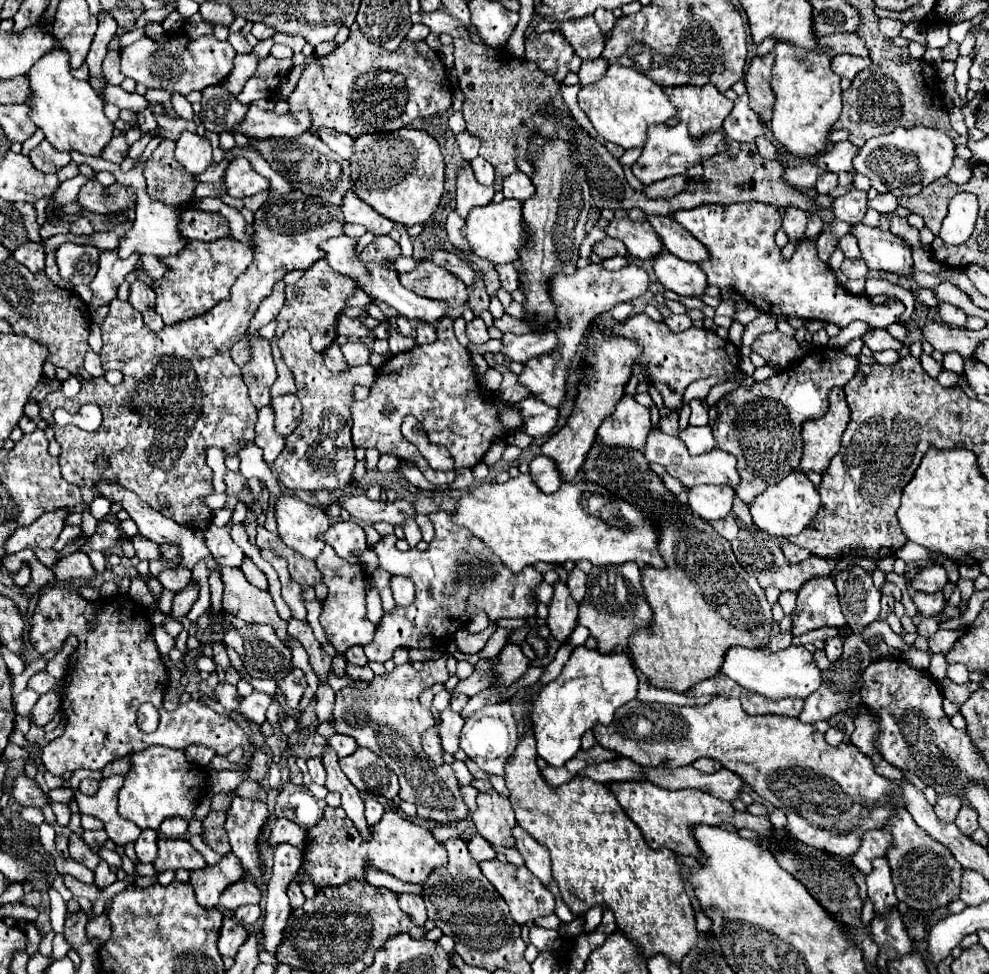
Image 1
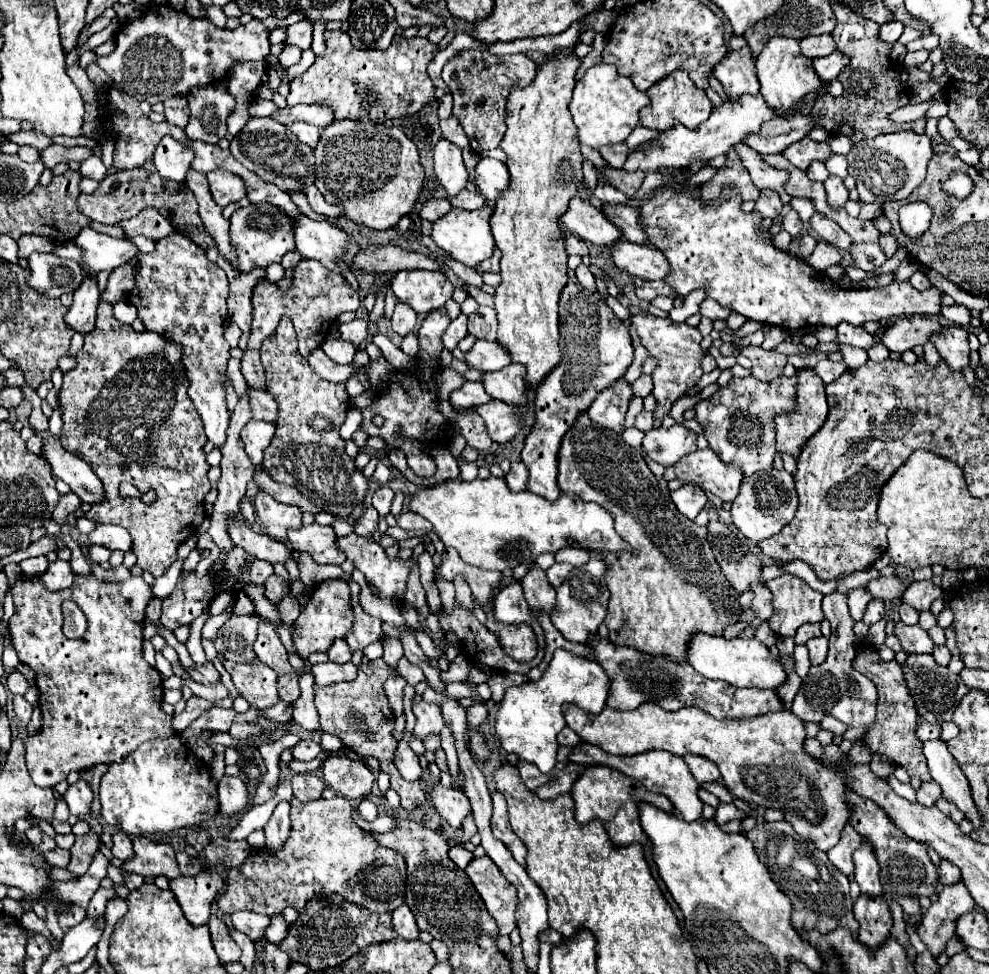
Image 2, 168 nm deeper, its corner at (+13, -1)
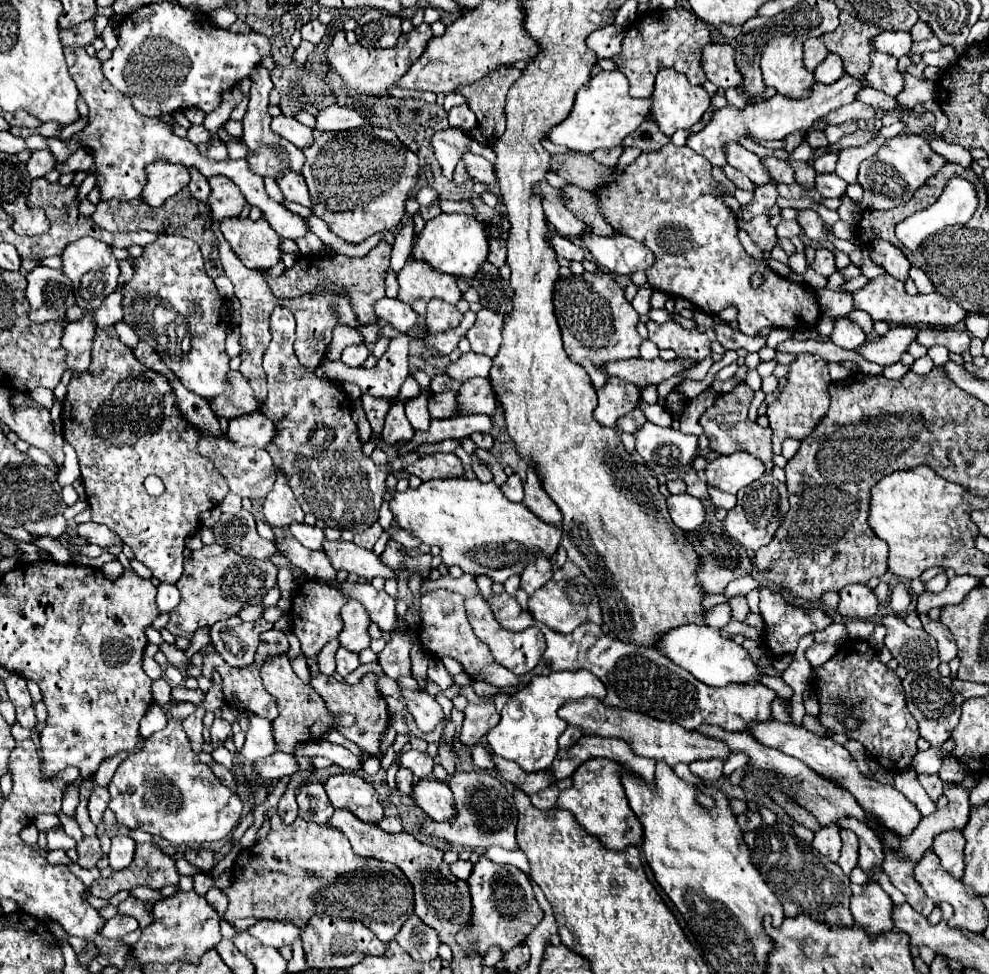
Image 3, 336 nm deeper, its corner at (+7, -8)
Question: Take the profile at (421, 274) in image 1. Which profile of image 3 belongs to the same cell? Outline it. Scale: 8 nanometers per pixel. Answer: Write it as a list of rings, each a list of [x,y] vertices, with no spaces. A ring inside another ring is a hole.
[[[411,259],[397,273],[397,279],[399,301],[411,305],[411,309],[419,315],[425,313],[425,307],[433,297],[439,297],[451,305],[461,299],[455,277],[441,275],[439,271],[429,271],[429,267],[421,267],[421,263],[413,263]]]

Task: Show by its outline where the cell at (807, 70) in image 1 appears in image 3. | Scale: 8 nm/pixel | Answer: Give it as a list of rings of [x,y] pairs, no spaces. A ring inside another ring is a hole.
[[[793,35],[769,39],[761,55],[761,71],[767,87],[775,87],[791,99],[809,95],[809,87],[815,83],[813,73],[803,67],[803,43]]]

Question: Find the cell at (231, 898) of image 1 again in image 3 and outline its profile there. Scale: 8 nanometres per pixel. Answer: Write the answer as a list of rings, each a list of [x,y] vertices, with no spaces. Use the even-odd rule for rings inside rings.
[[[277,813],[271,817],[271,831],[267,837],[237,855],[233,863],[233,883],[225,887],[223,893],[229,899],[229,907],[223,919],[237,931],[247,931],[251,925],[263,919],[291,921],[293,925],[305,929],[313,915],[331,915],[361,921],[383,943],[389,943],[399,933],[403,923],[413,915],[415,907],[413,887],[399,867],[385,861],[353,855],[345,835],[341,835],[341,831],[333,831],[333,827],[307,823],[301,817],[297,817],[295,823],[285,825]]]

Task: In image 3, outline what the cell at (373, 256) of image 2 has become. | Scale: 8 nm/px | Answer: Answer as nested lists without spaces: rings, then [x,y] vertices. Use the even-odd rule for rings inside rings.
[[[381,241],[377,247],[373,247],[365,257],[347,257],[347,255],[301,255],[297,257],[295,265],[285,269],[283,275],[271,277],[263,269],[259,269],[271,289],[271,293],[279,299],[295,299],[305,293],[317,293],[319,289],[333,291],[337,295],[345,295],[351,301],[353,313],[357,315],[359,323],[375,323],[375,311],[371,309],[373,303],[381,297],[385,297],[385,273],[389,269],[391,259],[391,245],[387,241]]]

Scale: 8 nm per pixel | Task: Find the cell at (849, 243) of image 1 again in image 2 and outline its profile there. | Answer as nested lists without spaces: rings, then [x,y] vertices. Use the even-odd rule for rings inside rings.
[[[819,240],[819,244],[815,246],[815,250],[813,250],[813,254],[809,256],[807,262],[809,262],[815,270],[823,272],[823,270],[825,270],[827,266],[831,266],[831,264],[841,264],[841,260],[843,260],[843,256],[839,254],[839,250],[837,250],[835,246]]]

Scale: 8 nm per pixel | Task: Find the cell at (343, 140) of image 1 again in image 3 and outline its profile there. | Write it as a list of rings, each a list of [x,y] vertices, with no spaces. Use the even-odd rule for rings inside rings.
[[[285,115],[273,117],[271,129],[299,149],[309,147],[309,143],[313,143],[313,131],[303,123],[299,123],[295,117],[285,117]]]

